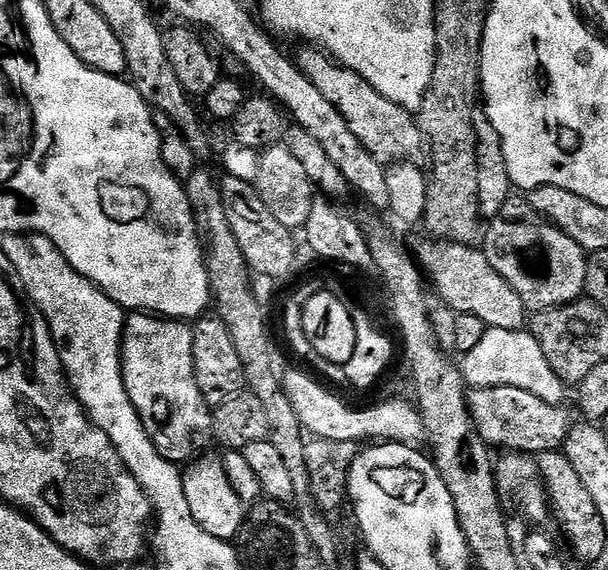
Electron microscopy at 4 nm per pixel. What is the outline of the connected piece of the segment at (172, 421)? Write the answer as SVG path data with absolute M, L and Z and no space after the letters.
M133 312L125 316L124 337L120 341L120 366L126 395L130 395L130 403L134 403L148 438L156 444L156 449L167 461L187 463L203 454L208 444L213 444L212 409L202 399L202 391L198 391L198 379L194 379L194 339L189 322L150 313Z

